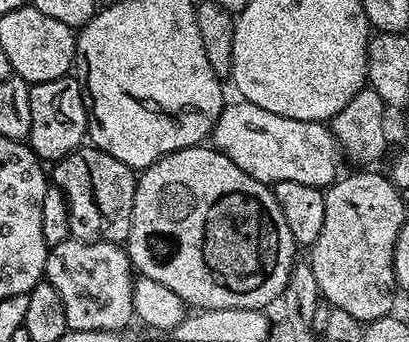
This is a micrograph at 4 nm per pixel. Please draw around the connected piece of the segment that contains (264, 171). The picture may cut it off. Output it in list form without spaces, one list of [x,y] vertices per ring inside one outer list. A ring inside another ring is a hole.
[[[238,99],[236,103],[226,103],[224,110],[219,114],[211,133],[211,144],[217,151],[231,158],[231,162],[235,162],[239,170],[270,186],[279,182],[303,182],[303,186],[315,186],[324,190],[338,179],[337,167],[343,164],[343,153],[338,148],[337,139],[333,137],[332,131],[324,123],[283,118],[283,114],[271,114],[271,110],[263,110],[263,106],[255,106],[243,99]]]

